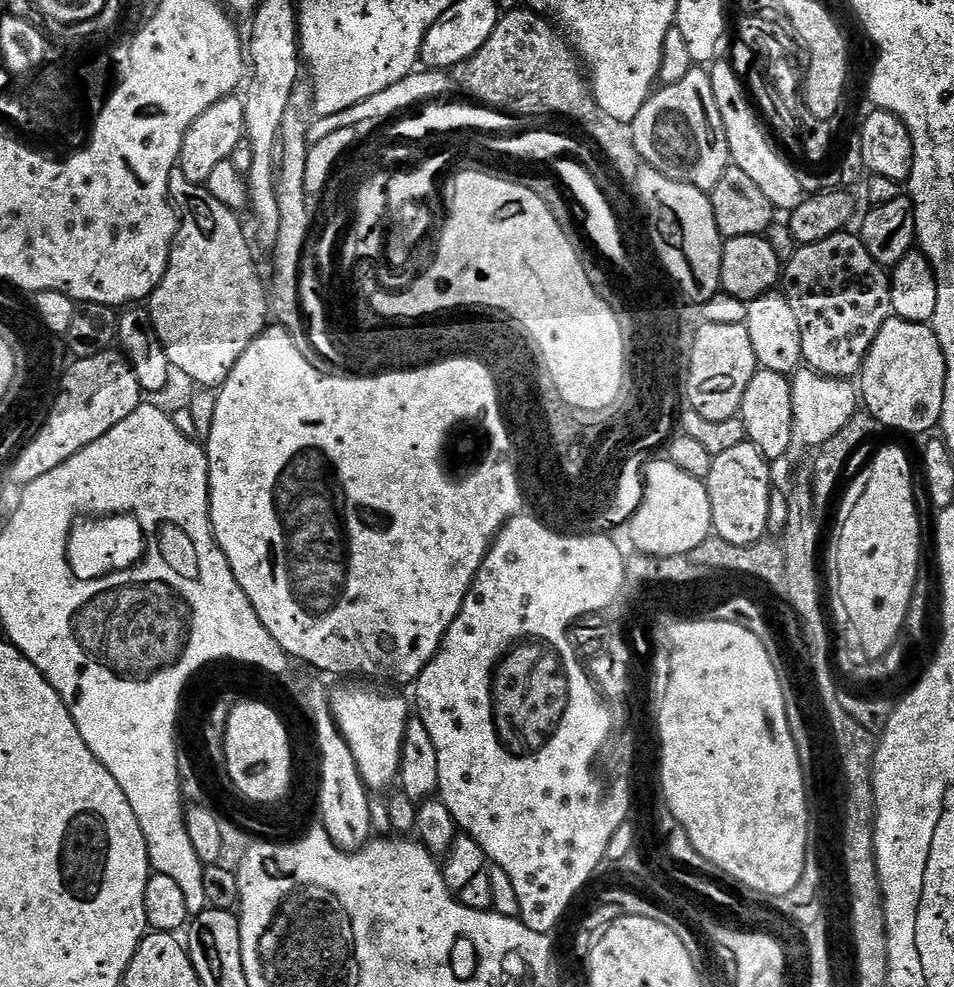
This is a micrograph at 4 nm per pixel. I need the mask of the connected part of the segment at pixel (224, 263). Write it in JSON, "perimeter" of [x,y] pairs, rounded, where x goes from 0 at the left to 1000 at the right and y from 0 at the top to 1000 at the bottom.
{"perimeter":[[[187,172],[178,176],[176,198],[187,216],[187,226],[184,229],[184,241],[180,245],[180,256],[176,262],[176,273],[170,282],[170,286],[161,293],[157,301],[157,315],[159,317],[159,325],[161,326],[161,334],[165,336],[170,351],[173,353],[174,362],[176,362],[179,372],[191,375],[191,379],[199,379],[199,383],[211,394],[226,395],[234,389],[235,384],[241,379],[241,375],[245,375],[249,363],[254,363],[254,359],[258,359],[262,347],[266,347],[266,342],[270,342],[282,327],[283,300],[279,295],[278,285],[276,288],[273,285],[271,278],[268,277],[268,263],[264,260],[264,251],[260,248],[259,241],[256,240],[256,231],[252,228],[251,221],[247,220],[251,218],[244,212],[237,210],[233,205],[229,205],[229,201],[224,201],[224,197],[220,197],[215,187],[199,184]]]}

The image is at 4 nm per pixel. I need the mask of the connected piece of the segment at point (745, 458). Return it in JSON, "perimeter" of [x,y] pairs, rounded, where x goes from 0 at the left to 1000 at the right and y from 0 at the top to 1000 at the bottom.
{"perimeter":[[[783,448],[746,464],[740,489],[749,542],[769,553],[795,551],[806,542],[804,526],[807,520],[807,503],[811,495],[808,478],[809,471],[801,463],[799,456]]]}

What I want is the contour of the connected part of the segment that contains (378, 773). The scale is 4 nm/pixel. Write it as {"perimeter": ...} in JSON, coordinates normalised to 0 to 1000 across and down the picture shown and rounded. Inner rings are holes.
{"perimeter":[[[365,691],[362,697],[346,701],[348,726],[371,764],[375,784],[387,800],[403,800],[416,793],[419,784],[419,765],[423,741],[430,728],[430,713],[411,701],[397,701],[394,697],[381,697],[381,692]]]}

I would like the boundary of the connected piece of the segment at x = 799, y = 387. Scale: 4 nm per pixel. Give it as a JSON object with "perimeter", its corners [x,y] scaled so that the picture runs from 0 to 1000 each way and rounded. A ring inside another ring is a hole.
{"perimeter":[[[843,371],[835,374],[831,380],[829,405],[832,411],[830,425],[831,461],[843,456],[855,456],[883,436],[891,424],[897,420],[901,413],[901,400],[894,386],[874,384],[864,381],[851,373]]]}

